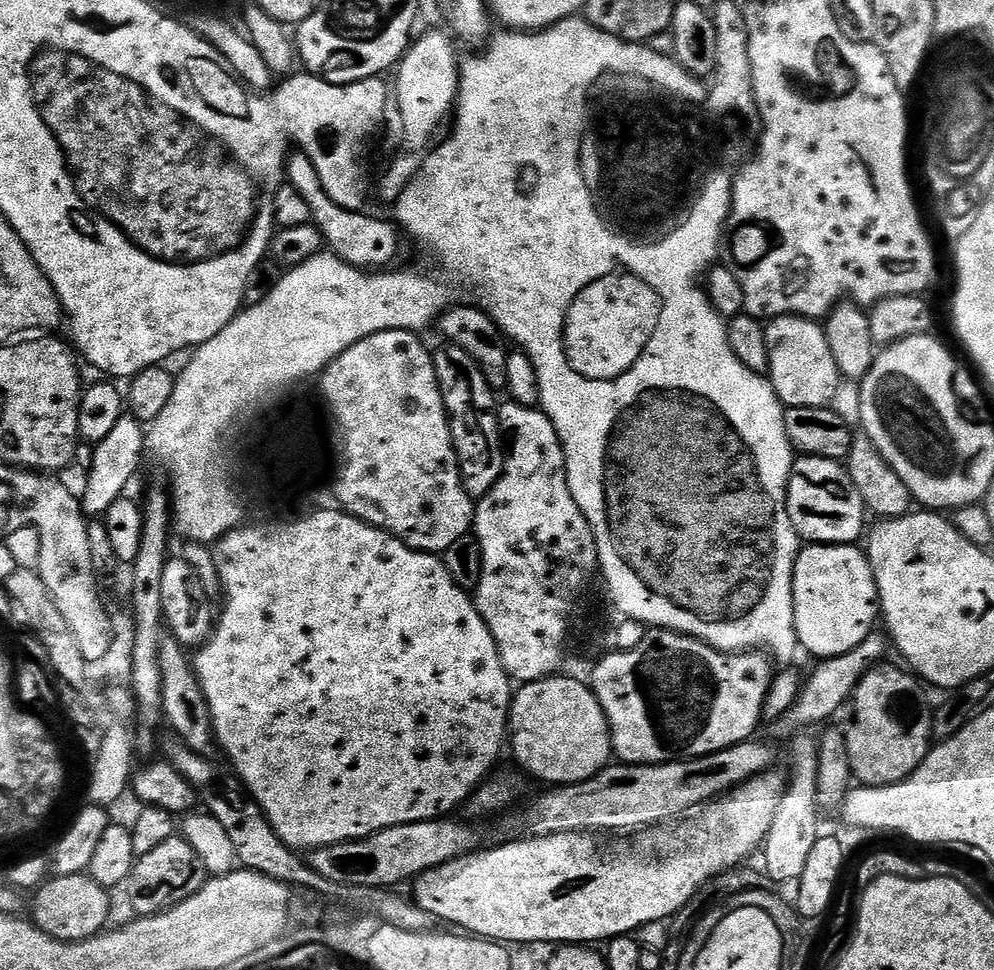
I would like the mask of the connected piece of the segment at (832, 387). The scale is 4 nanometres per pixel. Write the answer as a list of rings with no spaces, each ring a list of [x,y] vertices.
[[[773,316],[764,324],[766,334],[766,350],[768,351],[767,379],[771,380],[781,404],[785,408],[794,406],[818,406],[827,408],[833,403],[836,391],[842,385],[842,377],[838,370],[838,362],[834,362],[834,354],[830,354],[830,342],[826,342],[823,323],[807,316]]]

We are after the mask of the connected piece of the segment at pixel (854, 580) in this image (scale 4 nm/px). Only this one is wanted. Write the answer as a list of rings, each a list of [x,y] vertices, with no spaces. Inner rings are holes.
[[[813,544],[801,547],[800,552],[796,555],[796,565],[792,571],[792,601],[794,602],[794,626],[796,627],[796,638],[801,649],[804,648],[810,655],[815,658],[827,658],[829,656],[841,656],[850,650],[854,650],[854,646],[858,646],[865,638],[873,635],[875,624],[878,624],[878,597],[876,594],[876,583],[874,582],[874,574],[872,567],[868,561],[867,555],[863,551],[859,552],[859,547],[851,544]]]

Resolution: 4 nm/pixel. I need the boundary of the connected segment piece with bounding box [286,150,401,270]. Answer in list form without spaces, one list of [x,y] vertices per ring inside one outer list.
[[[296,150],[286,161],[286,180],[306,198],[306,206],[310,206],[311,223],[323,236],[327,251],[356,268],[365,270],[384,270],[397,263],[396,255],[400,252],[400,236],[395,223],[387,224],[376,216],[367,216],[367,211],[351,212],[338,202],[332,200],[332,192],[324,189],[325,177],[314,166],[314,162],[306,153]]]

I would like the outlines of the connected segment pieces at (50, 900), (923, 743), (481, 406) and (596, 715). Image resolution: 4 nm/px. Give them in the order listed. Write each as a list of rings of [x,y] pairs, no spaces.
[[[91,875],[57,876],[44,880],[30,900],[30,919],[41,928],[51,940],[65,940],[66,943],[91,940],[105,931],[108,911],[112,904],[108,901],[109,889],[92,879]]]
[[[884,666],[869,667],[868,672],[852,691],[852,699],[846,705],[848,728],[843,729],[853,777],[861,785],[874,788],[907,780],[915,768],[928,756],[930,751],[928,740],[933,739],[930,708],[924,705],[924,696],[920,693],[921,685],[918,683],[917,677],[903,667],[900,667],[901,669],[880,667]]]
[[[444,342],[440,349],[432,352],[434,370],[438,378],[444,408],[448,412],[448,425],[452,431],[452,445],[456,447],[456,461],[460,464],[460,478],[464,488],[473,498],[485,496],[498,482],[504,469],[504,453],[500,422],[494,389],[486,382],[482,370],[458,346]]]
[[[553,674],[544,677],[543,680],[531,680],[529,684],[520,684],[515,689],[512,697],[512,706],[510,709],[510,752],[516,755],[516,760],[533,776],[536,780],[545,780],[545,785],[559,786],[561,784],[573,784],[574,782],[582,782],[588,780],[594,774],[601,772],[603,768],[608,767],[613,759],[614,753],[612,750],[612,732],[608,729],[608,719],[602,710],[602,706],[598,702],[595,692],[587,683],[584,684],[580,680],[571,680],[568,676],[560,676],[561,674]]]

